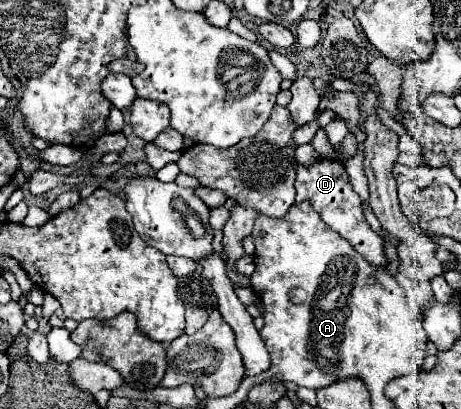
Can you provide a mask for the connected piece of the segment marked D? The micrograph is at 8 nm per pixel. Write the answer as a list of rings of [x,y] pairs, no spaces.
[[[319,158],[315,164],[311,166],[297,166],[297,176],[295,176],[295,202],[303,202],[309,200],[313,210],[321,216],[321,220],[335,230],[337,234],[341,234],[369,264],[373,266],[387,266],[387,256],[385,256],[385,242],[381,240],[381,236],[377,236],[365,216],[363,216],[363,206],[361,200],[357,196],[357,192],[353,192],[349,176],[345,172],[345,166],[337,160],[327,160],[327,158]]]

